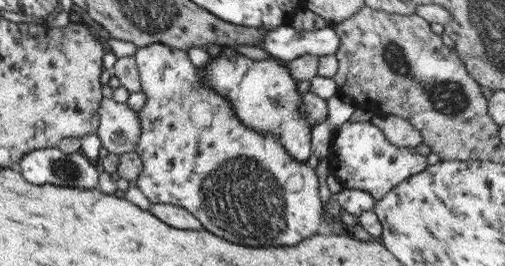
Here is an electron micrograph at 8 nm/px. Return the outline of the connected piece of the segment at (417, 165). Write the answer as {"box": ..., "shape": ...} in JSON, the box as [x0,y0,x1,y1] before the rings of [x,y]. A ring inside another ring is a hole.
{"box":[328,121,427,201],"shape":[[[346,121],[333,130],[328,147],[328,170],[347,189],[363,189],[379,201],[389,190],[408,177],[421,173],[427,166],[427,157],[415,148],[393,145],[381,129],[370,121]]]}

